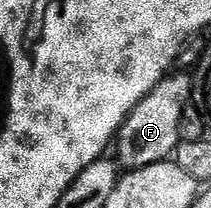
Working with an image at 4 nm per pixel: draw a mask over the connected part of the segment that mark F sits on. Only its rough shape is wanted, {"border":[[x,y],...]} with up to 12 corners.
{"border":[[171,73],[116,135],[127,171],[167,161],[192,90]]}

